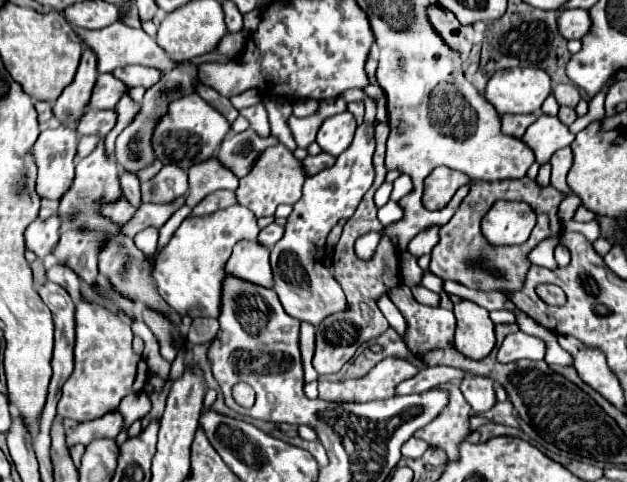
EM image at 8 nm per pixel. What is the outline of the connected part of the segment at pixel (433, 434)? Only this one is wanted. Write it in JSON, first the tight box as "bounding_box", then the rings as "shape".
{"bounding_box":[414,388,472,462],"shape":[[[452,388],[448,410],[444,410],[444,414],[440,414],[432,424],[420,428],[414,436],[428,442],[430,446],[442,448],[448,458],[456,462],[456,458],[460,458],[458,446],[470,434],[470,410],[472,408],[464,400],[462,392],[458,388]]]}

